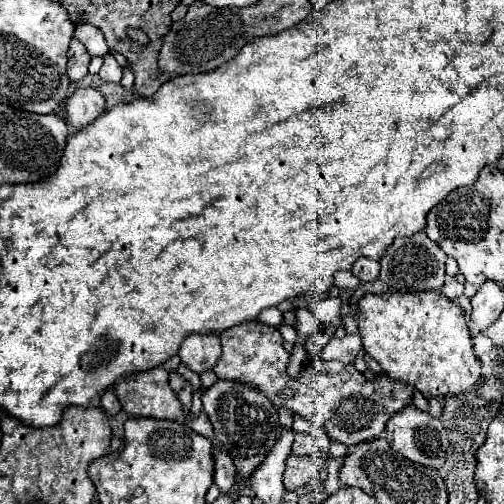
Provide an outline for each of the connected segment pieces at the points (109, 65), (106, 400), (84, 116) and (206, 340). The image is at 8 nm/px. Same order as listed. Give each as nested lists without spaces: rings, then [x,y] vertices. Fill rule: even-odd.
[[[111,54],[104,56],[104,63],[99,71],[99,76],[108,83],[120,83],[122,68]]]
[[[110,388],[108,392],[104,392],[104,396],[100,398],[100,406],[104,408],[104,412],[108,416],[114,416],[114,414],[118,414],[122,410],[122,406],[120,406],[116,394],[114,394],[114,388]]]
[[[80,88],[66,100],[68,122],[78,130],[94,122],[104,110],[106,110],[104,96],[96,88]]]
[[[198,334],[188,336],[182,342],[178,356],[180,356],[182,364],[196,374],[212,370],[214,364],[222,356],[220,336],[198,336]]]

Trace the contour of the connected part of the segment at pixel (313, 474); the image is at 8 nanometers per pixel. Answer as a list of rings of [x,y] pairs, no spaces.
[[[290,454],[290,456],[288,456],[288,460],[286,460],[286,472],[284,472],[284,486],[286,486],[286,490],[296,490],[296,488],[298,488],[298,486],[309,486],[308,482],[311,479],[319,479],[320,482],[323,484],[323,487],[315,490],[313,488],[311,488],[314,491],[319,491],[322,490],[324,488],[324,481],[326,479],[326,464],[324,462],[324,460],[322,458],[314,458],[311,456],[292,456],[292,454]]]

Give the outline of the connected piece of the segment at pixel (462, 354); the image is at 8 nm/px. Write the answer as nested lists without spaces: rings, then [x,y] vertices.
[[[390,290],[384,294],[364,294],[354,318],[364,352],[374,358],[390,378],[414,386],[426,398],[470,390],[480,378],[480,362],[472,350],[464,312],[440,292]]]

